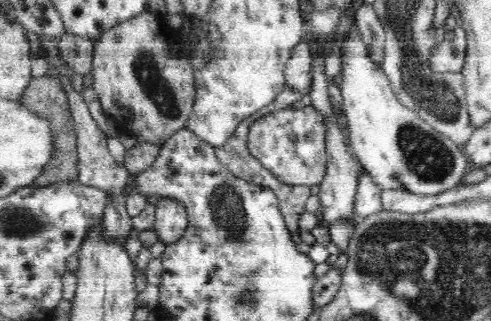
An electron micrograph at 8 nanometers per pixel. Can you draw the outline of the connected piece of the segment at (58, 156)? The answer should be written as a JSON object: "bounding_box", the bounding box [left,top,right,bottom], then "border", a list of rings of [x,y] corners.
{"bounding_box":[19,74,78,187],"border":[[[45,74],[41,77],[32,76],[32,80],[26,87],[23,96],[19,99],[27,109],[41,117],[50,127],[50,134],[53,141],[53,155],[50,156],[42,174],[35,179],[33,185],[39,187],[53,186],[57,182],[78,181],[78,149],[76,146],[76,132],[74,131],[73,112],[70,110],[67,94],[63,84],[57,76]]]}

